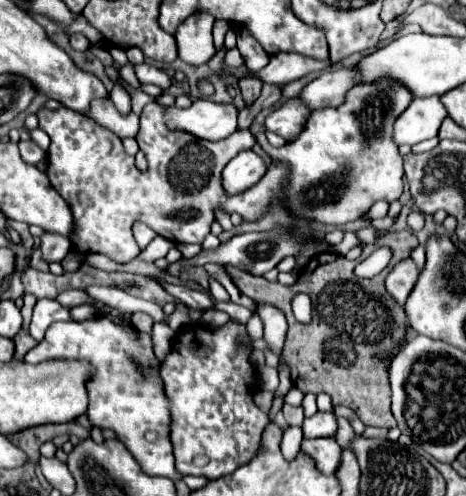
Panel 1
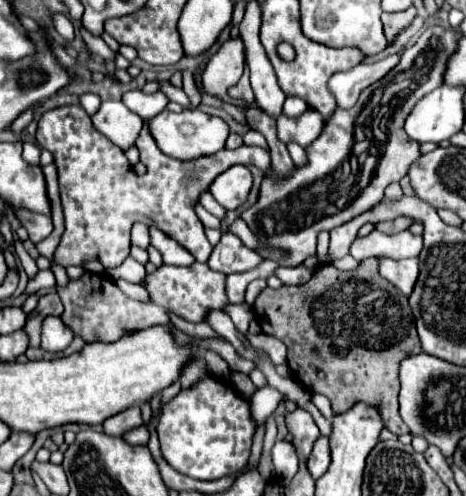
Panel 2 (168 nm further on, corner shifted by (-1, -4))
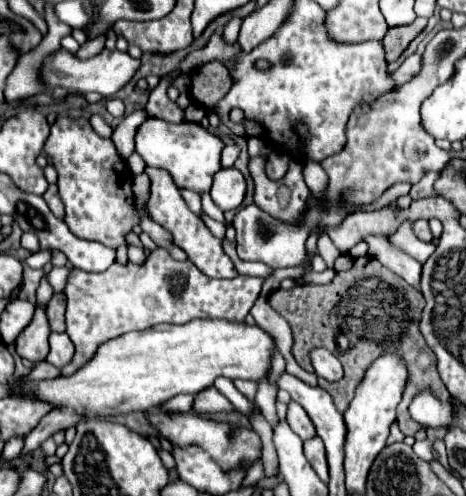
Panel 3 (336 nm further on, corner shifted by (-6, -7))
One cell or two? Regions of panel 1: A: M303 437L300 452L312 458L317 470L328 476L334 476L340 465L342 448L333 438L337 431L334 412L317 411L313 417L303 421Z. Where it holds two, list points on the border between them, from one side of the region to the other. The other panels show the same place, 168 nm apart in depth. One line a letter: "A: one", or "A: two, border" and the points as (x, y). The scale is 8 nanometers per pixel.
A: two, border (332, 437), (322, 436), (304, 439)

